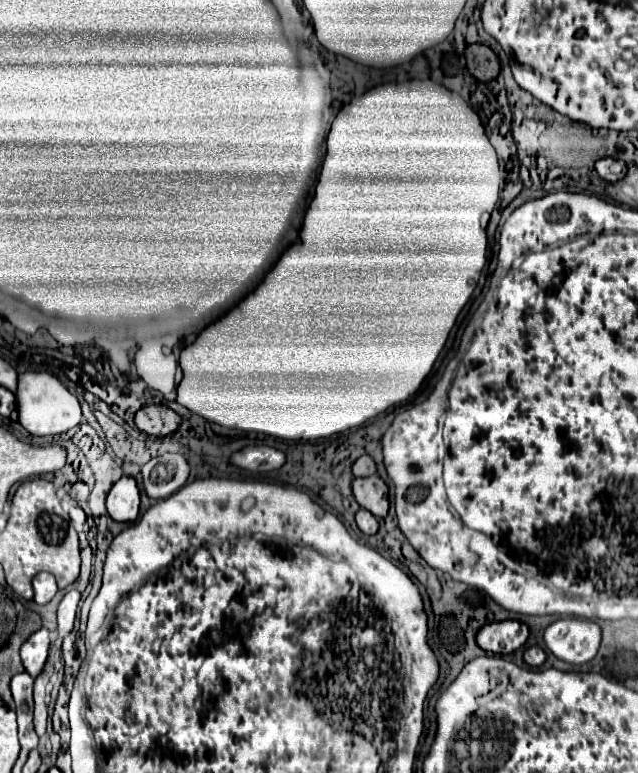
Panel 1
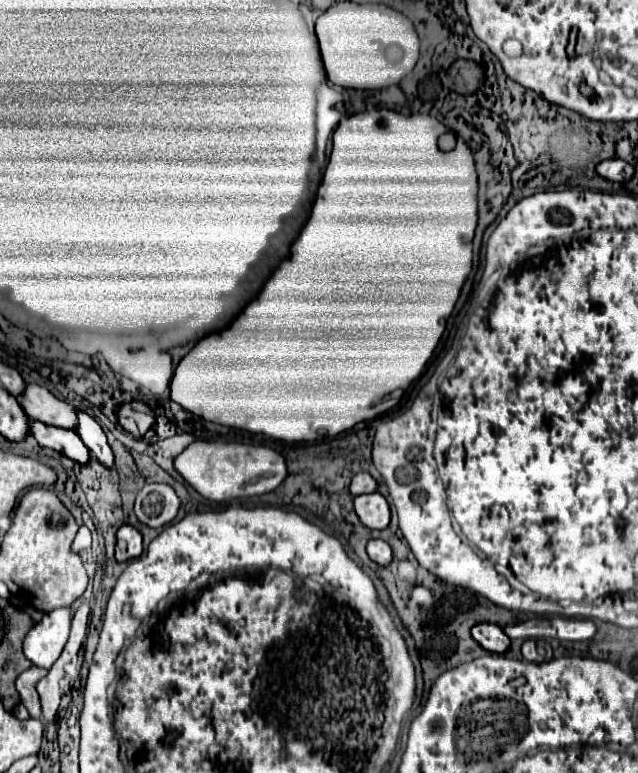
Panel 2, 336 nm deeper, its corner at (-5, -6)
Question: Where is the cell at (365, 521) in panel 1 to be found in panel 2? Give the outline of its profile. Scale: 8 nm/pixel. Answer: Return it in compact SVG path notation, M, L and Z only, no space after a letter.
M370 539L366 545L366 551L368 551L368 557L378 565L388 565L392 561L392 549L382 539Z

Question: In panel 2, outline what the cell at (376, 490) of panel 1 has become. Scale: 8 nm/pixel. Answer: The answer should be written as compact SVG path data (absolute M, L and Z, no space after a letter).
M378 491L358 495L354 499L354 509L360 521L370 529L384 529L390 523L390 507Z

